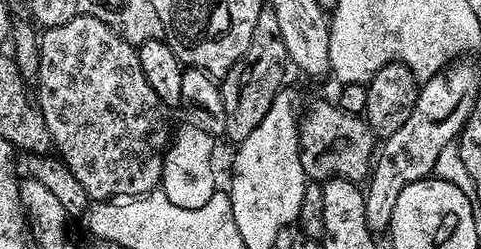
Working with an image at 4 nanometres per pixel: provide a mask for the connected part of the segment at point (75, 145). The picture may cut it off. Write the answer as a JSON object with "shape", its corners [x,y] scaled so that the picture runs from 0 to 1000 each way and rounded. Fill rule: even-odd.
{"shape":[[[160,68],[94,124],[98,133],[83,165],[79,422],[129,647],[198,811],[268,799],[314,771],[337,719],[349,542],[345,558],[345,470],[337,458],[341,426],[308,333],[299,269],[291,269],[285,193],[198,68]]]}

